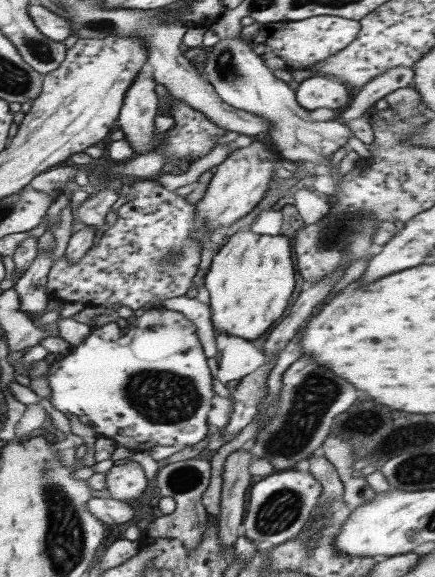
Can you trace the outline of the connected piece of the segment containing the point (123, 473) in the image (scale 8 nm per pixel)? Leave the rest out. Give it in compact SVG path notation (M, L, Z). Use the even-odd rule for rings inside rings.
M130 460L122 465L113 465L106 475L106 489L116 501L136 499L146 489L147 480L140 465Z

